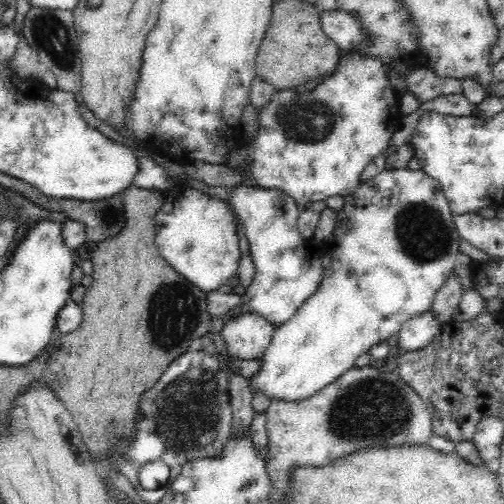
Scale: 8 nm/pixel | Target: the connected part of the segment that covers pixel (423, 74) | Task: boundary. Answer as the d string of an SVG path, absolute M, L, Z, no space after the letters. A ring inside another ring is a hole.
M420 65L416 70L410 68L408 72L407 85L409 91L415 94L415 97L421 102L428 102L437 96L446 96L449 94L460 94L463 92L463 86L458 78L442 77L432 74L428 66Z

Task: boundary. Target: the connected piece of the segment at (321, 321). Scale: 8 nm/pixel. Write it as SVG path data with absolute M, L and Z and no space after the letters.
M408 168L402 170L385 169L378 176L368 180L365 184L361 184L350 195L346 195L343 198L342 210L336 213L336 226L330 236L333 244L331 250L332 260L326 265L322 284L320 284L318 292L314 296L310 296L310 299L306 300L290 320L287 320L274 331L272 342L264 351L262 359L260 359L260 370L252 378L248 378L250 379L252 396L260 393L269 398L270 402L273 400L296 402L304 400L309 396L314 396L314 393L322 390L325 385L332 384L339 376L342 376L342 373L354 367L354 361L358 356L368 353L375 344L384 342L393 334L397 334L401 326L414 315L428 312L436 294L444 288L448 282L447 278L453 273L455 260L461 253L458 248L459 234L455 230L453 215L449 210L449 202L444 197L440 184L430 176L427 176L424 171L412 171L408 170Z

